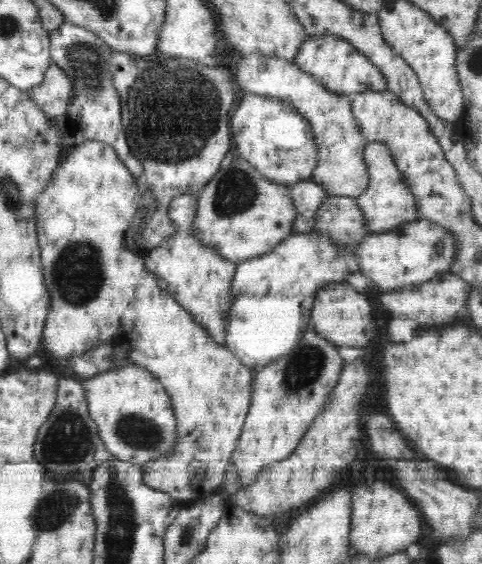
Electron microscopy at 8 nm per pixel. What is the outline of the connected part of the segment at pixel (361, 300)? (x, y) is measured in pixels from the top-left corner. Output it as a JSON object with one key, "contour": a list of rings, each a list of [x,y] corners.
{"contour":[[[334,283],[322,287],[314,299],[310,313],[310,329],[318,332],[322,338],[339,346],[360,347],[366,345],[376,335],[372,301],[358,293],[347,283]]]}

